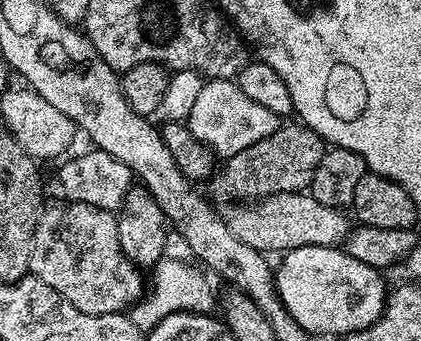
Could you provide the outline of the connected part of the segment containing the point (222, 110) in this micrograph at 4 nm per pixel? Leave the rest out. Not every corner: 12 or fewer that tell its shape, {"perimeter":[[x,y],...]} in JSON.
{"perimeter":[[234,79],[203,82],[188,126],[225,161],[280,116]]}

